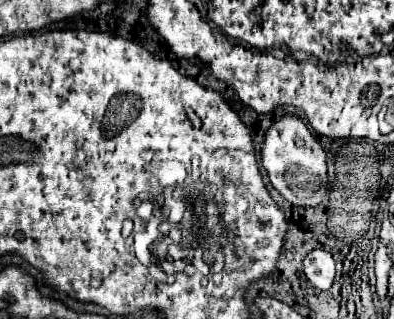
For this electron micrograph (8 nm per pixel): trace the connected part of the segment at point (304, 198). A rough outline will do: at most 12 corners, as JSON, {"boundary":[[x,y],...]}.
{"boundary":[[297,115],[265,131],[261,165],[293,205],[327,193],[325,151]]}

